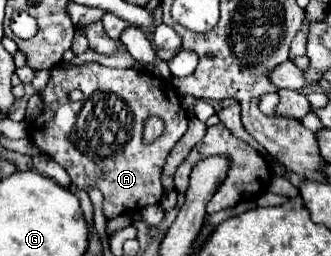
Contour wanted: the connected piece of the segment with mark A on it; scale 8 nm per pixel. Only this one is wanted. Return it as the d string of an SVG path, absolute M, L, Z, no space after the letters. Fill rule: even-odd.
M88 62L82 66L74 66L66 72L52 70L48 86L42 90L42 98L46 104L44 118L36 118L30 126L30 138L36 148L58 162L70 176L70 182L82 190L98 188L104 196L102 212L106 220L126 214L136 208L144 208L148 204L158 204L164 188L160 184L162 166L166 162L168 152L174 144L184 136L188 128L188 112L180 104L180 96L176 94L170 80L160 80L150 72L140 72L134 68L108 68L98 62ZM72 90L82 90L82 98L78 102L70 100ZM146 116L160 116L166 122L164 134L154 144L142 144L142 122Z

